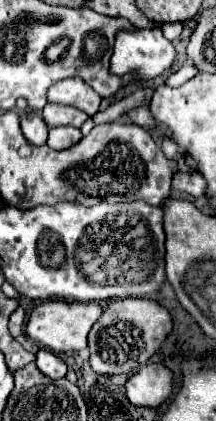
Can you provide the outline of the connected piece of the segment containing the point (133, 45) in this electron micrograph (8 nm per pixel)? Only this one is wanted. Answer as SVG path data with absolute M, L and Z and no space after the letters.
M161 27L135 29L135 31L119 31L116 35L113 54L110 59L110 69L113 75L125 77L135 75L133 83L147 83L163 73L167 73L175 61L175 47L171 41L167 41L161 33Z

